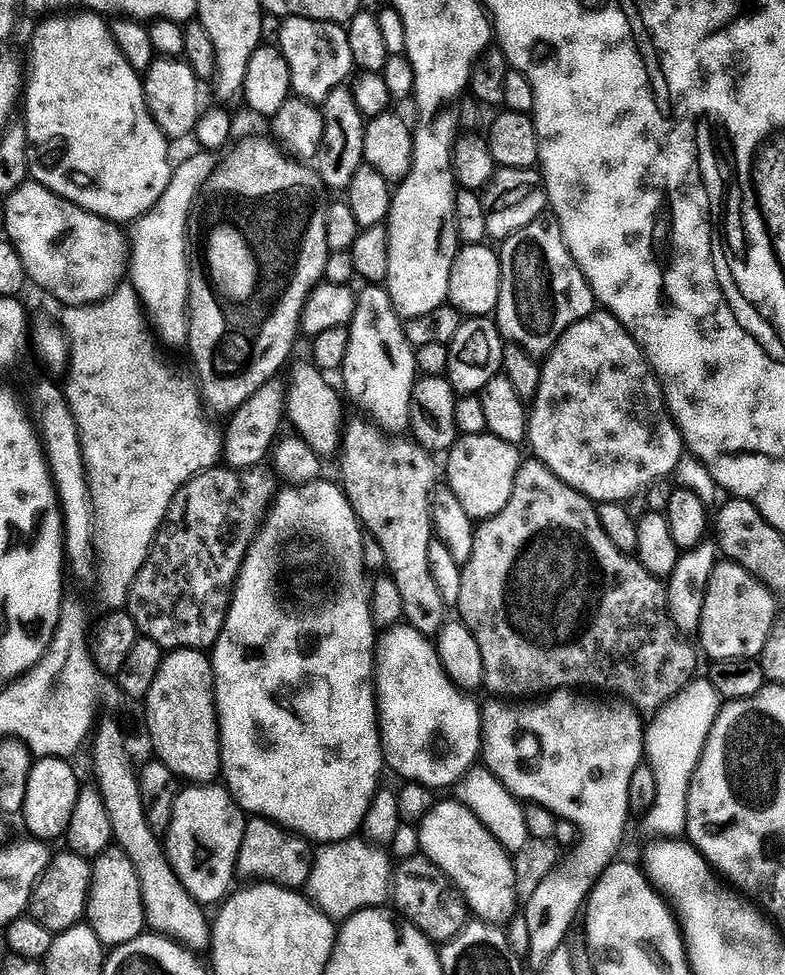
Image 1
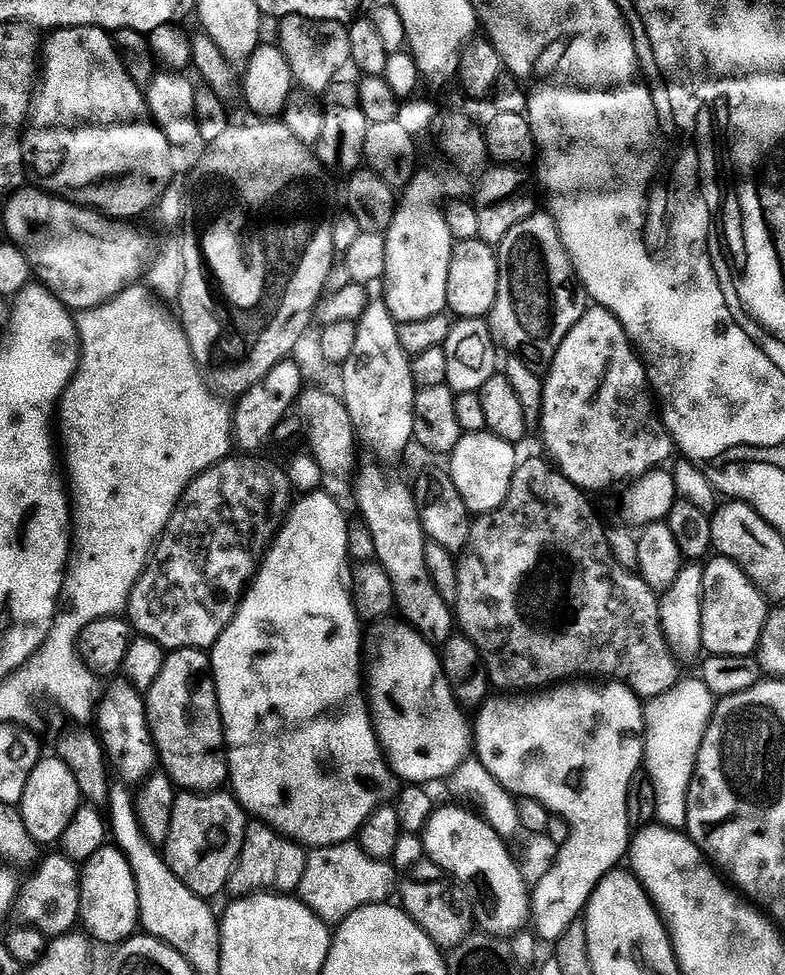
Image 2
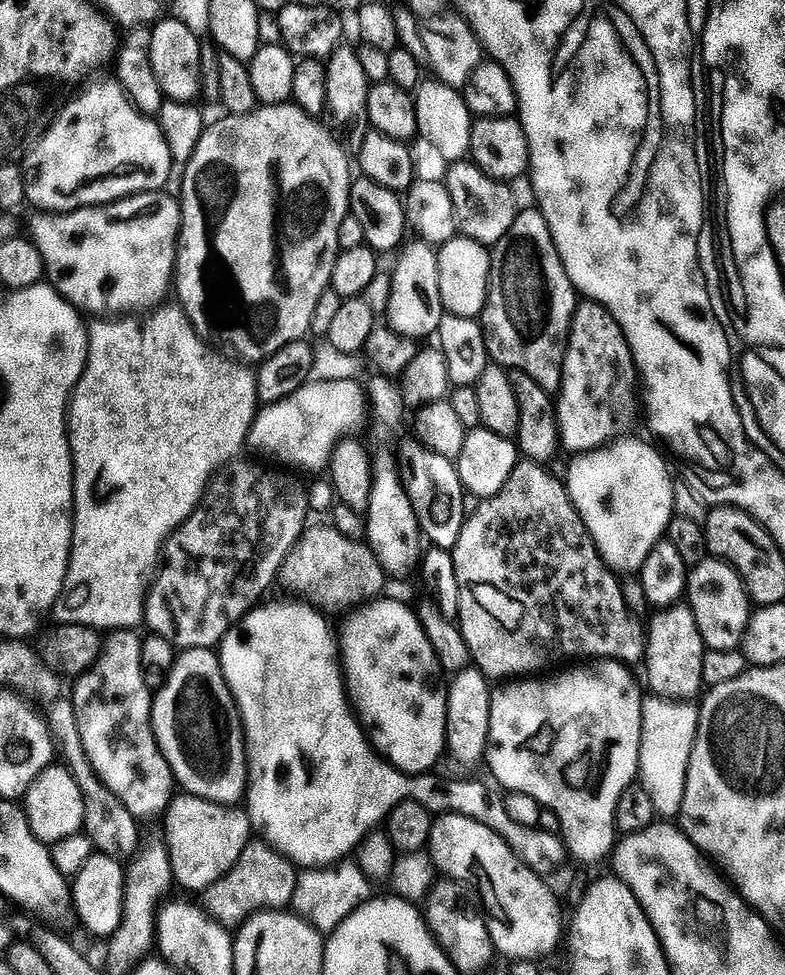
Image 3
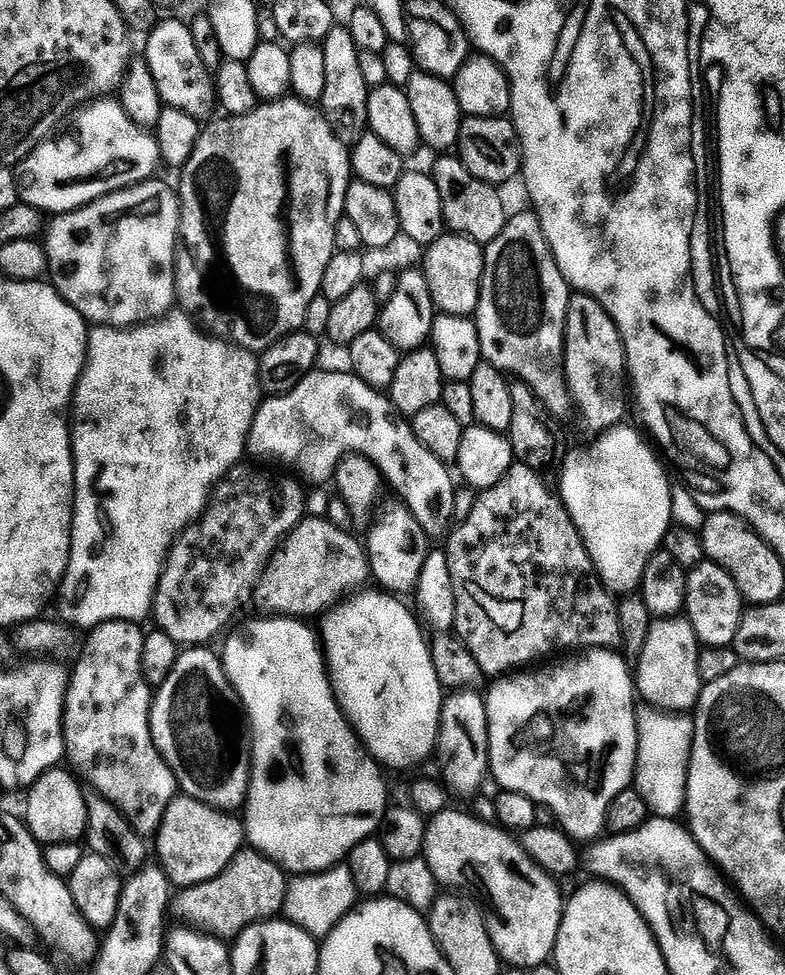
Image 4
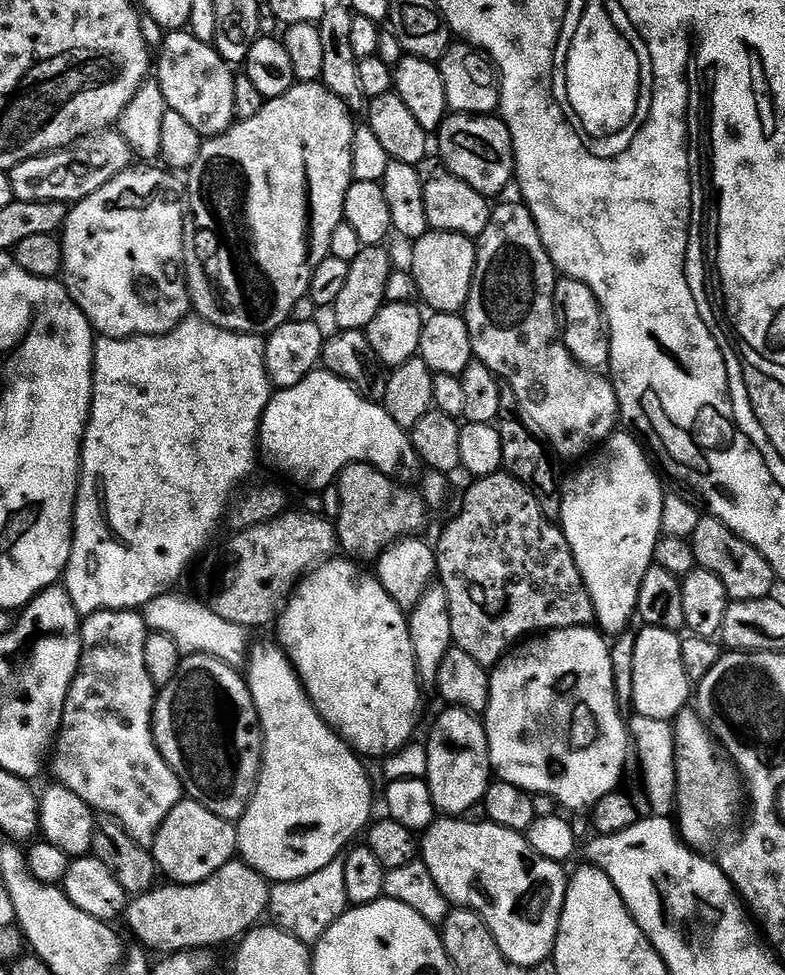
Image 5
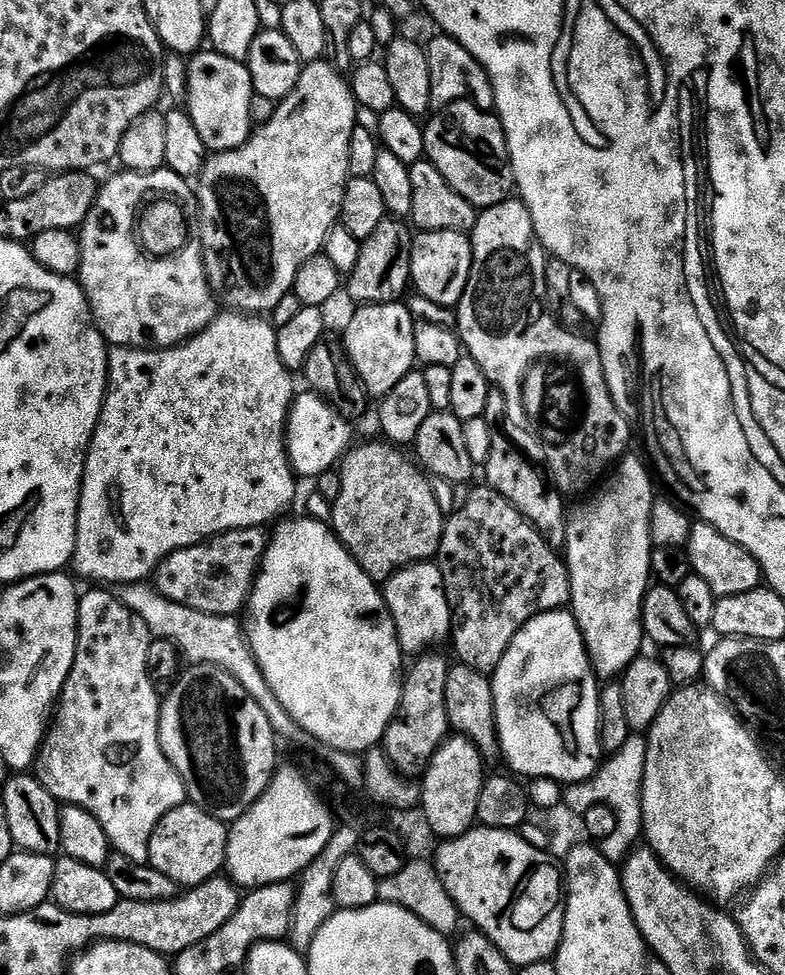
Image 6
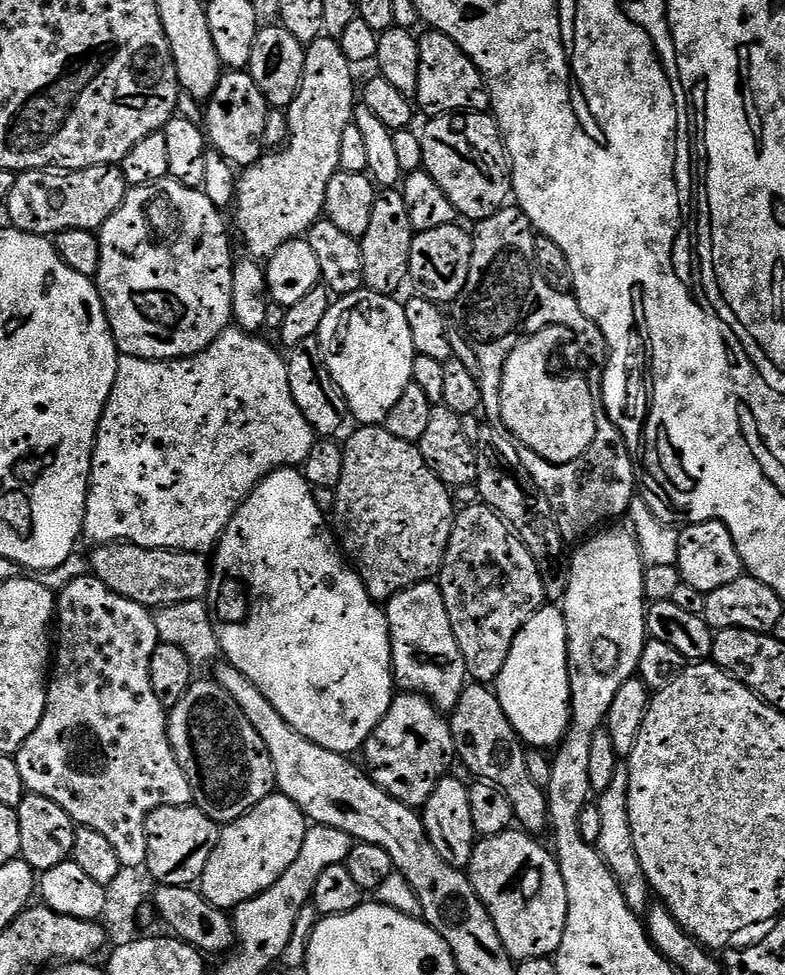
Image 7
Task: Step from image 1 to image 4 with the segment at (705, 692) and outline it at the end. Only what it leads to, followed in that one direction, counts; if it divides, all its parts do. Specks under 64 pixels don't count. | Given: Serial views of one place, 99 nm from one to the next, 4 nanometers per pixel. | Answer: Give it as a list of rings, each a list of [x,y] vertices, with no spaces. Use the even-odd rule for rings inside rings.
[[[655,706],[636,709],[638,754],[634,786],[646,798],[649,813],[656,818],[676,818],[685,811],[688,794],[688,759],[692,757],[692,735],[696,729],[688,714],[666,712]]]

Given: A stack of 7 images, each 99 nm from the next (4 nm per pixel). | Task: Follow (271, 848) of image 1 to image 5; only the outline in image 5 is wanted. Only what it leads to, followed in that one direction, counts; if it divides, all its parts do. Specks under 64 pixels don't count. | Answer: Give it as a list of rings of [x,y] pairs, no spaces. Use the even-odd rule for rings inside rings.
[[[239,858],[232,859],[229,864],[222,866],[222,870],[218,870],[200,884],[168,882],[165,885],[165,888],[156,886],[151,892],[145,892],[144,895],[135,897],[126,909],[128,928],[141,940],[137,941],[153,953],[155,953],[154,951],[164,952],[160,954],[200,950],[196,948],[212,948],[215,944],[228,944],[231,940],[239,941],[263,921],[260,919],[268,912],[268,903],[272,894],[270,881]]]

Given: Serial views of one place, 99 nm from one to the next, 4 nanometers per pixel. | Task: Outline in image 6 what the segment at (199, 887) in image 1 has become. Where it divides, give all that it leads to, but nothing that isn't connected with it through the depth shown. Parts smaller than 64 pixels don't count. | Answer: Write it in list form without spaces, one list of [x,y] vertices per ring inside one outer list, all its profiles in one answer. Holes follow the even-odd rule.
[[[185,802],[167,812],[162,822],[158,822],[150,838],[148,864],[178,886],[204,884],[224,868],[227,845],[228,828],[225,821],[214,818],[197,804]]]

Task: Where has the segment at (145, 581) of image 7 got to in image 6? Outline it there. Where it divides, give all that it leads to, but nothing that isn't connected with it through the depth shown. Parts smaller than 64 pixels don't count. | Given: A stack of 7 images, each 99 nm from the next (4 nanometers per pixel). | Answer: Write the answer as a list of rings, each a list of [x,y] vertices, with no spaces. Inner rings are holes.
[[[263,527],[235,528],[203,544],[172,552],[156,569],[154,587],[170,602],[178,602],[206,614],[235,617],[245,611],[248,594],[260,570],[260,560],[268,548],[268,541]]]

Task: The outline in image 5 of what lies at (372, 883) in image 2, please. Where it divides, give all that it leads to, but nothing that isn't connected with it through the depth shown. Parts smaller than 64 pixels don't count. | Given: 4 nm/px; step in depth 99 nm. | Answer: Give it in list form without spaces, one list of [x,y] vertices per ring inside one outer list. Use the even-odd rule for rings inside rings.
[[[343,859],[330,862],[330,866],[322,866],[314,874],[301,880],[291,880],[281,884],[272,884],[272,894],[268,903],[268,912],[273,916],[275,927],[281,932],[289,932],[302,943],[314,946],[338,922],[350,905],[346,894],[346,866]]]

